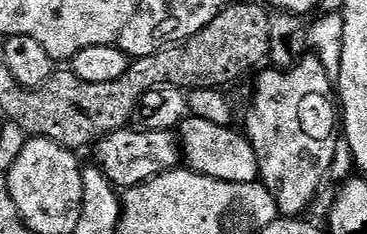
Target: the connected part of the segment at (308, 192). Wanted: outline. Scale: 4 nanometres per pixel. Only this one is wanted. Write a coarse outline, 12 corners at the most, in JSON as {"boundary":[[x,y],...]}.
{"boundary":[[315,55],[256,81],[242,132],[281,218],[338,158],[338,93]]}

